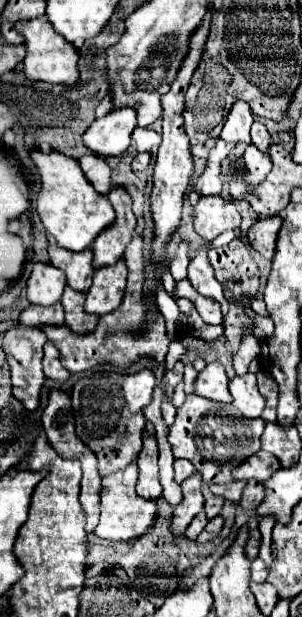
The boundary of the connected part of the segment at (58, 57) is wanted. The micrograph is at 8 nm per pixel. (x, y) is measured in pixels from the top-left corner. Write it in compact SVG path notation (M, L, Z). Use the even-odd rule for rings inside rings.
M36 17L30 21L18 21L16 23L16 31L24 37L24 45L26 45L26 57L22 61L22 71L26 75L26 79L30 81L46 81L46 83L54 83L54 85L72 85L78 81L78 69L76 69L76 61L78 61L78 53L76 49L58 33L54 33L52 25L48 23L48 19Z

